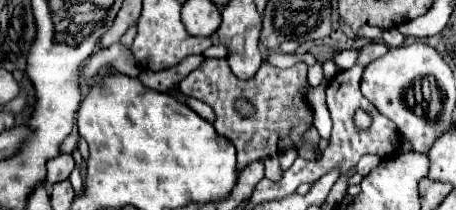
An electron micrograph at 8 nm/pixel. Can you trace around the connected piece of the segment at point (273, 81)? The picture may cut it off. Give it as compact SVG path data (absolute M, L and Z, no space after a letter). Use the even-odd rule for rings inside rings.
M205 59L201 69L195 69L189 73L183 81L183 93L191 95L209 107L213 107L217 119L215 129L217 133L229 137L237 149L237 167L245 169L253 161L261 161L271 157L273 153L283 153L289 149L301 149L303 135L313 127L313 109L303 97L303 87L309 87L307 83L307 65L295 63L291 69L275 69L271 65L263 65L273 71L257 71L255 77L243 81L237 79L231 69L227 67L225 59ZM239 99L249 101L255 107L255 113L249 117L243 117L235 103Z

